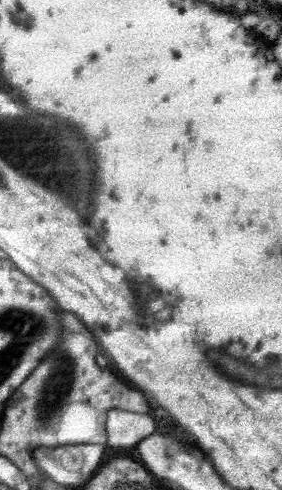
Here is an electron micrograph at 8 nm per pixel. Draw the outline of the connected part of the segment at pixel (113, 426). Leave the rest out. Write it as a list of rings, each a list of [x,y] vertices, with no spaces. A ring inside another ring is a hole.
[[[110,408],[107,419],[107,448],[110,453],[116,453],[122,448],[134,447],[138,441],[156,433],[156,420],[148,414],[136,414]]]

